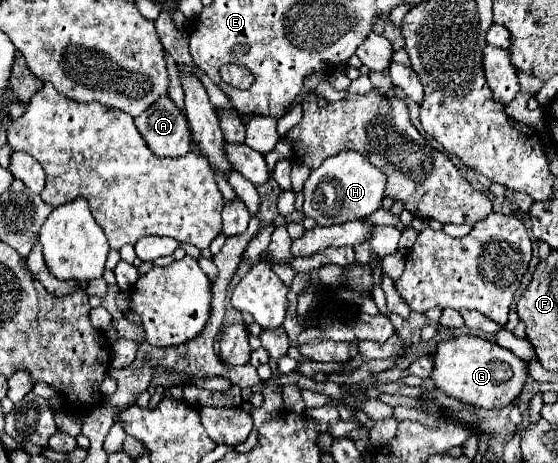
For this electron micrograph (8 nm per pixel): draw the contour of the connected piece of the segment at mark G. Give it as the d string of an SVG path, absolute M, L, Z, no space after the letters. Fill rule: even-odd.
M461 335L449 341L441 341L437 345L433 381L449 397L463 401L465 405L483 409L503 409L517 399L525 385L525 379L527 363L493 341L473 335Z

